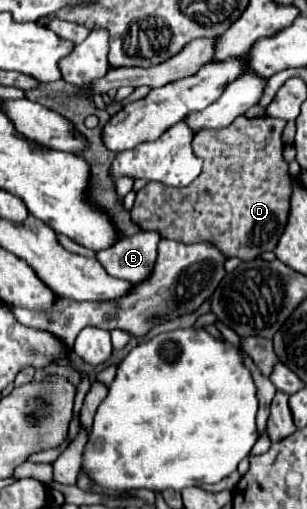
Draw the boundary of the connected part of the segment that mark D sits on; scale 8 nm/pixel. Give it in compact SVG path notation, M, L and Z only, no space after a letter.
M260 116L260 118L236 118L224 130L198 130L194 134L194 150L204 160L202 174L186 188L172 188L160 182L148 182L134 200L132 220L142 230L158 230L162 238L178 240L184 244L212 242L228 258L252 260L266 250L274 250L278 238L288 224L290 214L290 176L288 164L282 158L282 130L284 120Z

